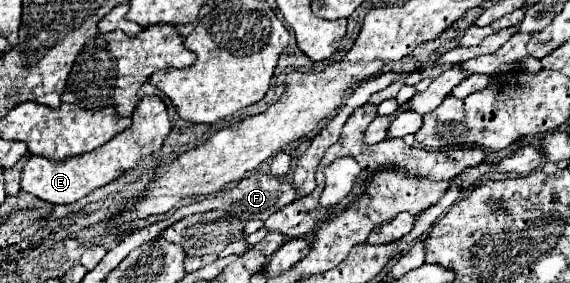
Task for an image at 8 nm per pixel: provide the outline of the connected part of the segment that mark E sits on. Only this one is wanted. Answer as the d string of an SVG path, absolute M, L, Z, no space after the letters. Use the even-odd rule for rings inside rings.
M144 97L136 111L132 113L132 127L104 143L102 147L82 153L76 157L68 157L64 161L50 161L46 157L36 157L32 155L24 169L22 169L22 189L26 193L36 195L42 201L54 203L54 205L64 205L64 203L74 203L94 189L114 181L120 173L128 171L134 167L134 163L154 151L158 151L164 143L164 139L170 133L170 121L166 113L166 105L160 97Z

